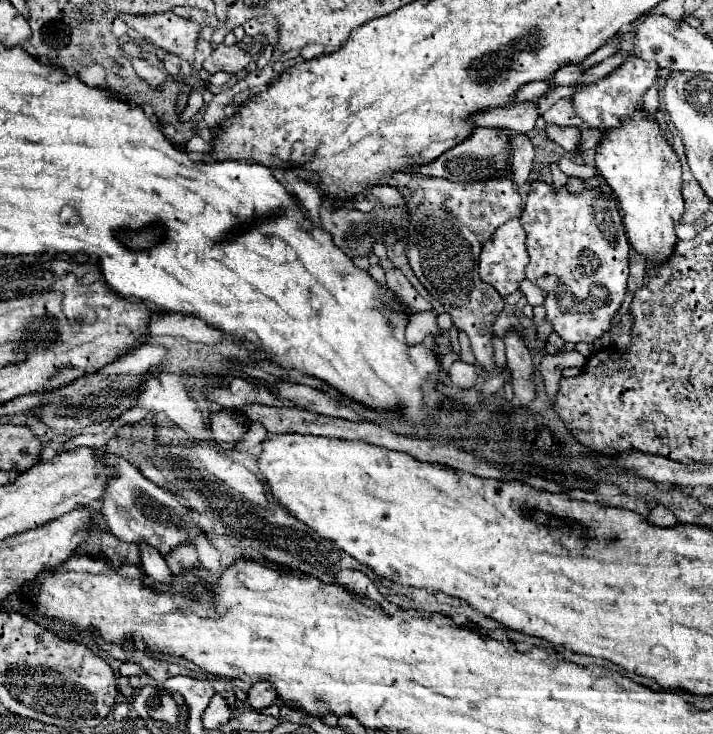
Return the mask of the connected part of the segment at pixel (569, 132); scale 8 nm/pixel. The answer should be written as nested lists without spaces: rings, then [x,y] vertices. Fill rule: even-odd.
[[[547,124],[547,136],[567,152],[579,152],[579,130],[573,126]]]

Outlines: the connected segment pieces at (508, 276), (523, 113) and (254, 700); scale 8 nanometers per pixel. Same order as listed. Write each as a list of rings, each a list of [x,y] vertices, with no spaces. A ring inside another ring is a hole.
[[[509,220],[501,224],[491,238],[481,248],[481,260],[479,260],[479,276],[483,282],[495,286],[495,290],[505,298],[519,290],[519,284],[525,280],[525,266],[529,262],[527,250],[525,250],[525,230],[521,228],[519,220]]]
[[[519,102],[509,108],[491,108],[483,114],[479,114],[475,120],[479,120],[477,126],[487,128],[509,128],[517,134],[527,134],[533,130],[535,120],[539,118],[539,102]]]
[[[271,682],[253,684],[251,690],[247,692],[247,702],[253,710],[263,710],[275,704],[275,700],[277,700],[277,692],[275,692],[275,686],[271,686]]]

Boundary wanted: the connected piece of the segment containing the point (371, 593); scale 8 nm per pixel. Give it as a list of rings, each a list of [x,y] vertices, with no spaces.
[[[341,570],[337,576],[335,576],[335,582],[339,586],[345,586],[349,592],[353,594],[359,594],[359,596],[367,596],[371,598],[373,602],[381,604],[385,598],[379,594],[379,590],[375,588],[375,584],[363,574],[363,572],[357,572],[357,570]]]

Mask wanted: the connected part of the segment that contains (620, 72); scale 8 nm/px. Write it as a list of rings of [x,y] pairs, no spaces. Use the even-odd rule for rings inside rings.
[[[629,56],[617,70],[613,70],[609,76],[597,80],[591,86],[583,86],[575,92],[573,96],[573,106],[577,114],[585,120],[589,128],[615,128],[619,126],[623,116],[631,116],[635,110],[643,106],[643,94],[645,90],[657,80],[657,64],[655,62],[645,62],[641,58]]]

